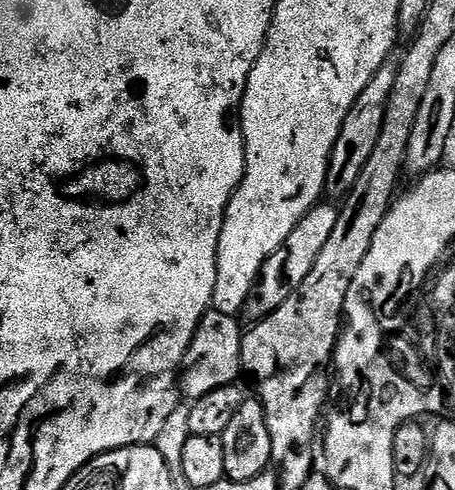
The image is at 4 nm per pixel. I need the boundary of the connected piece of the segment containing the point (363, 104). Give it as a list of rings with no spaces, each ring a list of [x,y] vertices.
[[[395,49],[379,65],[379,73],[367,81],[367,89],[359,93],[355,105],[347,113],[343,121],[343,129],[339,129],[339,137],[335,137],[335,145],[331,149],[331,157],[327,165],[324,194],[330,200],[341,201],[349,194],[349,190],[359,181],[359,173],[363,173],[363,165],[371,158],[375,145],[379,142],[379,133],[383,133],[383,117],[387,113],[387,97],[391,97],[391,88],[395,86],[395,77],[399,73],[402,52]]]

